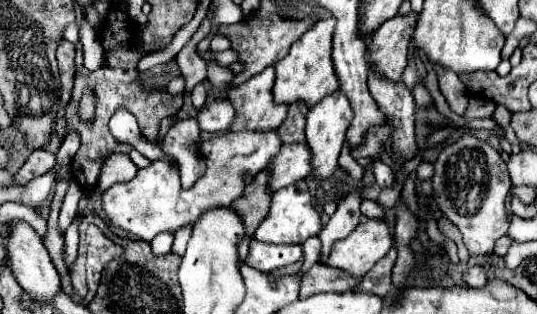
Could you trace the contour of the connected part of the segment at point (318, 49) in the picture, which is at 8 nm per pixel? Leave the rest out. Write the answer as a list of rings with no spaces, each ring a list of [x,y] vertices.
[[[321,19],[315,23],[301,39],[291,45],[289,55],[285,55],[277,65],[277,81],[273,95],[277,103],[295,103],[297,99],[307,105],[315,105],[325,95],[339,89],[339,79],[335,79],[335,67],[331,63],[331,35],[335,31],[335,19]]]

